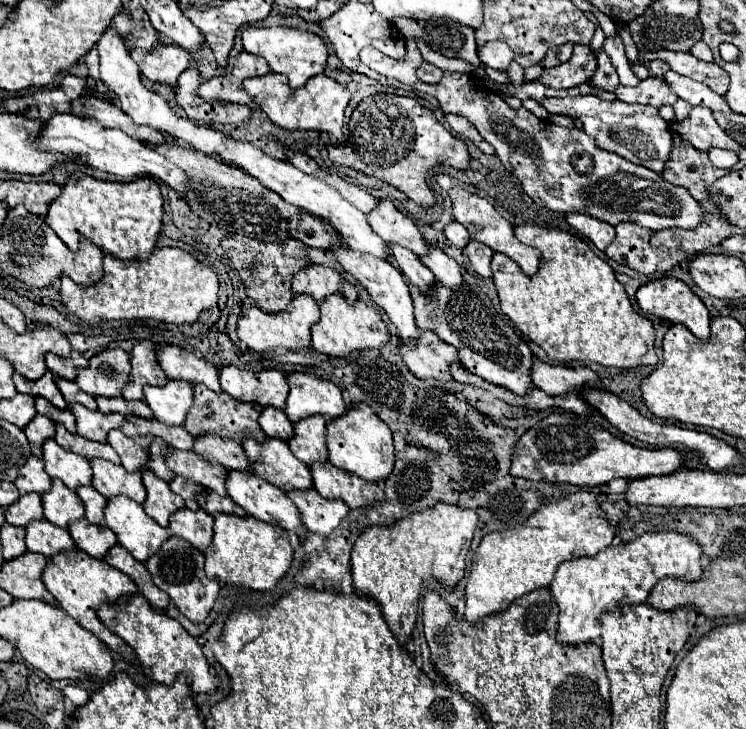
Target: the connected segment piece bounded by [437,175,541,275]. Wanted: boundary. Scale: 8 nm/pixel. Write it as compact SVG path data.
M439 175L439 177L437 177L437 183L449 193L451 203L453 203L455 221L459 221L459 223L471 233L471 239L485 243L485 245L491 247L493 251L505 253L507 257L511 257L511 259L523 269L523 273L527 273L527 275L537 273L537 269L539 269L539 265L541 265L541 251L537 251L535 247L523 245L523 243L513 235L513 227L509 225L509 221L503 219L503 217L493 209L493 205L491 205L487 199L483 199L483 197L479 197L479 195L473 195L473 193L467 193L467 191L465 191L463 187L459 187L459 185L453 185L453 179L447 177L447 175Z

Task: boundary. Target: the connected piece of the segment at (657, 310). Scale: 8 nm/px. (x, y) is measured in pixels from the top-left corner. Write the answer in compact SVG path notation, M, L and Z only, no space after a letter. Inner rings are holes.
M661 277L661 279L651 279L647 283L643 283L637 293L637 303L639 307L643 309L643 313L651 313L651 315L657 315L661 319L667 319L671 323L681 323L685 325L697 339L701 341L707 341L709 339L709 323L711 323L711 317L709 317L709 311L707 307L703 305L703 301L679 279L673 279L673 277Z

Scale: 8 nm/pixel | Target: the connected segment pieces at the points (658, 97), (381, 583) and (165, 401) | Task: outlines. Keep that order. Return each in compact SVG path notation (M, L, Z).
M649 77L649 79L641 81L637 87L619 85L617 91L613 91L613 93L619 101L645 103L645 105L653 105L653 107L673 105L677 101L677 95L671 91L671 87L659 77Z
M437 503L425 511L417 511L405 519L399 519L395 525L371 525L367 527L355 541L351 553L351 571L353 571L353 587L361 595L371 595L379 607L383 609L385 621L393 635L399 639L401 645L407 643L415 619L417 619L417 599L421 585L429 579L437 579L447 589L453 589L455 583L465 573L465 557L473 539L473 531L477 527L477 513L467 511L463 507L451 503Z
M169 379L161 387L145 387L145 401L153 415L167 425L183 425L193 405L193 387L183 379Z

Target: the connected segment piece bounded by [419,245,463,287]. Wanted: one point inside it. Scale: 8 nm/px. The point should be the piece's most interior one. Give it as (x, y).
(446, 271)

